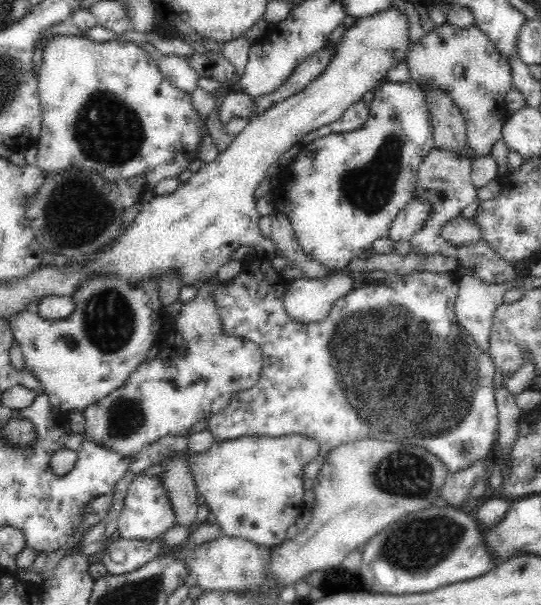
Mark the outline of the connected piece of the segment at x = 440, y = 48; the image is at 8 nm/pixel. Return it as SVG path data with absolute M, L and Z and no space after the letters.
M447 23L435 26L433 30L426 32L426 35L418 43L411 43L406 62L411 81L420 85L421 89L441 90L459 108L466 121L468 157L473 159L489 155L493 143L502 139L502 127L511 116L504 101L508 91L511 91L514 87L512 86L509 61L500 55L495 44L487 35L473 23L467 25L467 27L457 27Z

